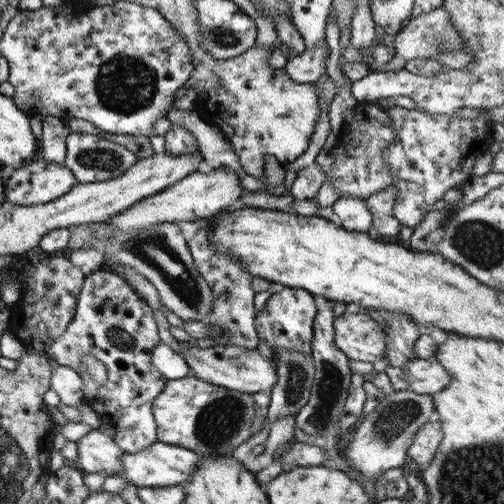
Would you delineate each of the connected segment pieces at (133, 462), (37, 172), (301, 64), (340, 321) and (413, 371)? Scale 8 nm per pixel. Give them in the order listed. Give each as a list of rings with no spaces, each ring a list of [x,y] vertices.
[[[157,442],[143,450],[121,457],[122,470],[120,475],[135,487],[163,488],[165,486],[183,485],[190,475],[200,465],[200,456],[185,448]]]
[[[36,159],[12,170],[2,194],[4,202],[31,206],[61,196],[75,183],[77,181],[64,164]]]
[[[323,42],[323,47],[301,51],[285,59],[282,68],[287,76],[296,83],[314,84],[325,73],[325,61],[328,58],[328,46]]]
[[[366,312],[334,317],[334,345],[351,360],[375,362],[384,356],[386,334]]]
[[[415,357],[406,364],[404,369],[405,380],[407,380],[405,391],[413,394],[433,395],[449,383],[449,376],[443,365],[433,357],[426,359]]]

